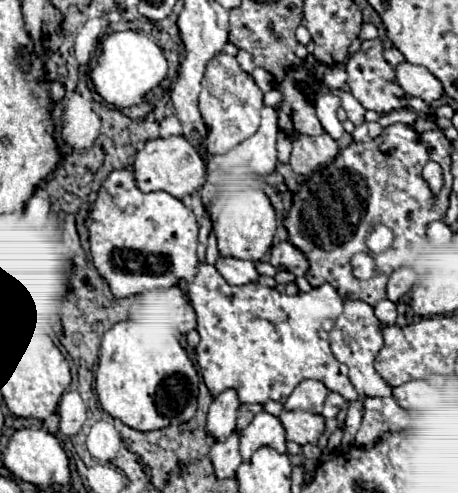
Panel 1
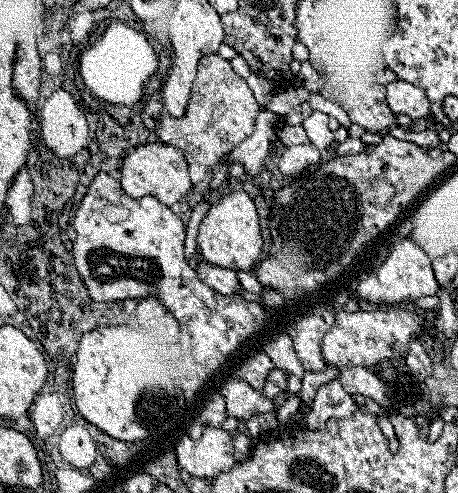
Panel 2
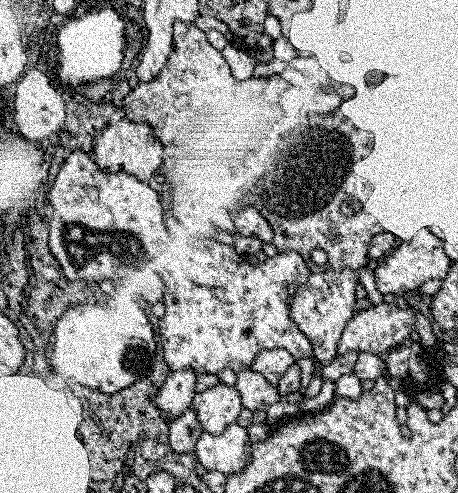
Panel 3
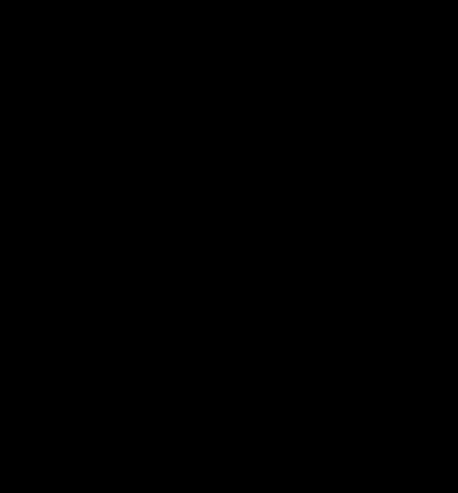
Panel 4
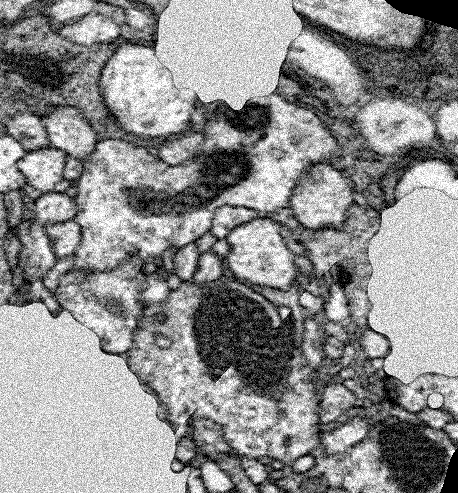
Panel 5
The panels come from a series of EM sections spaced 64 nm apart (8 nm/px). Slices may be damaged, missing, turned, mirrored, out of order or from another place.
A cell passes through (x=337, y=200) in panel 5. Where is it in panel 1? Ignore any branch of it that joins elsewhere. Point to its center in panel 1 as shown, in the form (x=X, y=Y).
(x=171, y=164)

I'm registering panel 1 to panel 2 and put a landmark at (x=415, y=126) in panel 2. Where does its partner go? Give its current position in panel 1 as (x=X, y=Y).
(x=421, y=106)

